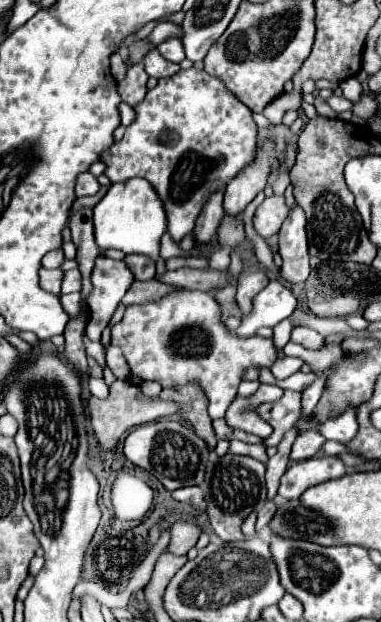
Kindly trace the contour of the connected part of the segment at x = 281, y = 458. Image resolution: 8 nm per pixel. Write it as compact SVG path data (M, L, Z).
M292 427L284 439L278 445L278 453L274 457L270 457L268 467L266 467L266 483L268 483L268 499L276 497L278 485L280 485L280 477L284 475L286 467L288 467L288 455L290 455L290 447L296 439L296 427Z

